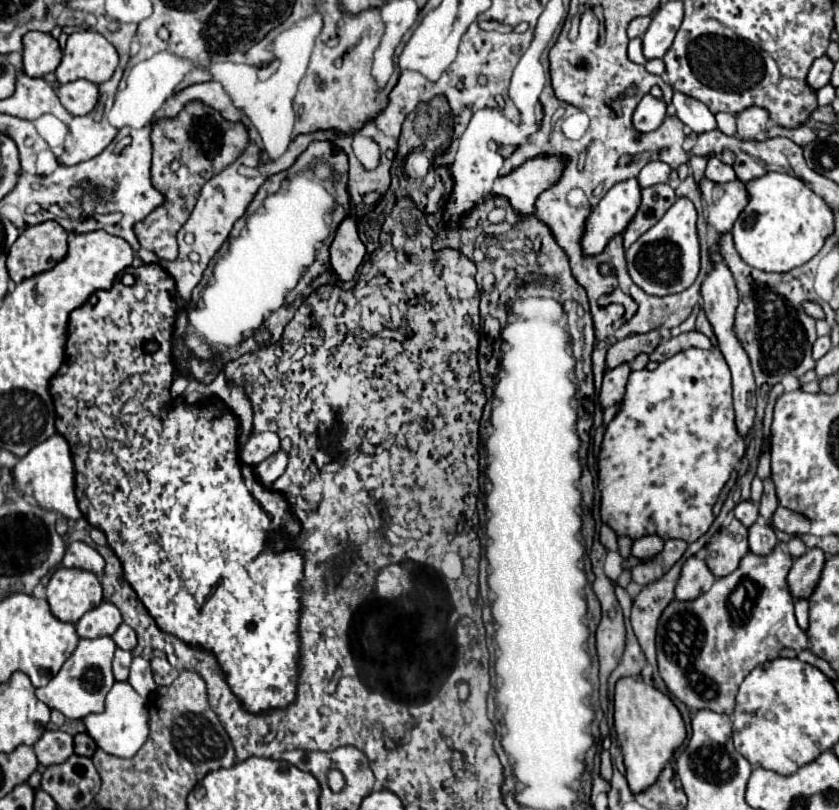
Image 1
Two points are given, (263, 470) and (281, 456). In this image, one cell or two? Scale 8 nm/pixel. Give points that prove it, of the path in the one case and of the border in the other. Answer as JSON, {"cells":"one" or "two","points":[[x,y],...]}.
{"cells":"one","points":[[263,471],[268,474]]}

